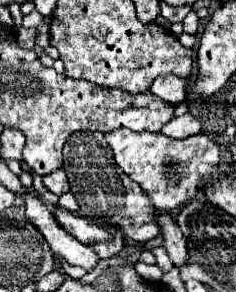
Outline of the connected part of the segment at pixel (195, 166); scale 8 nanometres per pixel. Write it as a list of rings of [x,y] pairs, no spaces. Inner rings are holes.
[[[118,129],[106,133],[106,141],[112,147],[120,169],[146,191],[158,211],[174,211],[192,201],[200,185],[216,173],[220,163],[218,145],[204,133],[186,139],[170,139],[162,133],[134,133]]]

